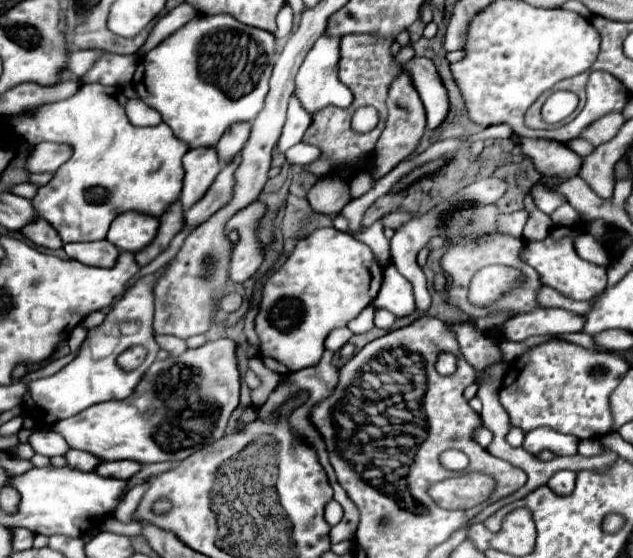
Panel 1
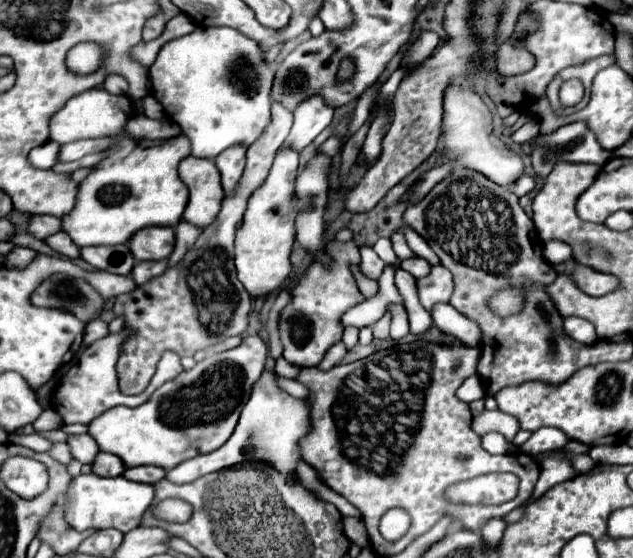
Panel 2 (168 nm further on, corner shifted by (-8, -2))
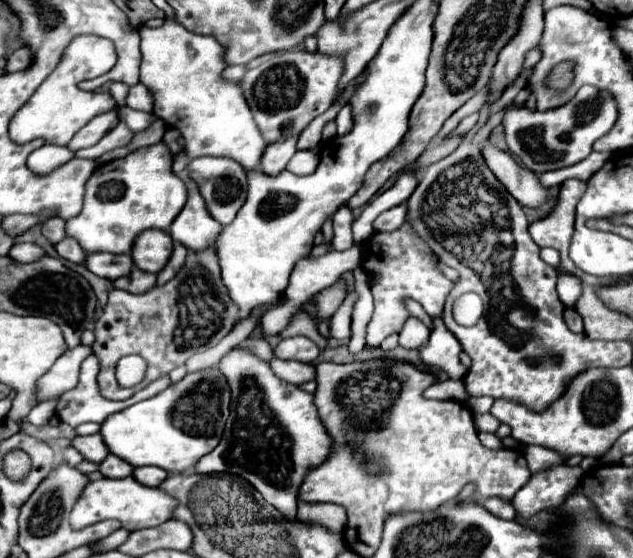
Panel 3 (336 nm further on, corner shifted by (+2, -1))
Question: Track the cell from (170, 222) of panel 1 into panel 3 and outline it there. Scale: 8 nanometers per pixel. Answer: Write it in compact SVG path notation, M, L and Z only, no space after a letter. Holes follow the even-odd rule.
M133 267L129 275L119 277L119 279L113 281L113 285L117 289L125 289L129 293L145 293L145 289L153 287L155 283L157 283L157 275L155 273L145 273L141 269L137 269L137 267Z

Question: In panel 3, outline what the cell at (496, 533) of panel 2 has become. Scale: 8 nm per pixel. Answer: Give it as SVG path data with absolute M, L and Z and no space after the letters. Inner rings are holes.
M491 497L491 499L481 501L481 505L483 505L489 513L493 513L495 517L499 517L499 519L507 519L507 521L515 519L515 509L513 509L513 505L511 505L509 501L501 501L501 499L497 499L497 497Z

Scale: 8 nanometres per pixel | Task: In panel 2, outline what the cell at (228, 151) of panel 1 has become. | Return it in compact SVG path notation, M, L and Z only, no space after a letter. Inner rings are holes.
M231 146L223 154L219 154L219 158L215 158L225 196L231 196L235 192L235 186L239 184L239 178L245 170L245 152L247 150L243 146Z

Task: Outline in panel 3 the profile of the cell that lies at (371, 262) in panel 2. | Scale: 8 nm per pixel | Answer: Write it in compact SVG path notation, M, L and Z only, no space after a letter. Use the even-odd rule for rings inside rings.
M351 291L347 295L347 299L343 301L343 305L337 309L335 317L329 319L333 339L349 339L351 337L351 311L353 311L353 305L357 303L357 299L359 299L359 295L355 291Z

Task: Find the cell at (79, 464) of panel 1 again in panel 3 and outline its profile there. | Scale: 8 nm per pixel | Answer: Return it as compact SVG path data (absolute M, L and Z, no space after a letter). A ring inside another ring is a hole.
M111 453L99 463L99 473L101 473L103 477L121 479L121 477L129 477L131 471L133 471L133 467L131 467L127 461L123 461L123 459L119 459L119 457L111 455Z

